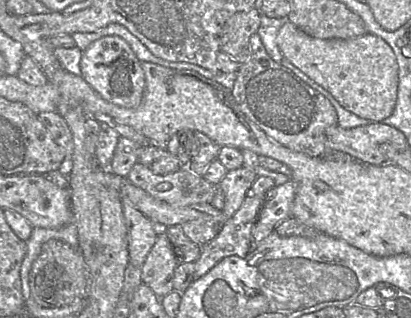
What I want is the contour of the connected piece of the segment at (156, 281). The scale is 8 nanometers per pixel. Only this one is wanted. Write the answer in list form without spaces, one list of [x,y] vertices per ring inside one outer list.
[[[159,228],[155,244],[141,266],[144,284],[162,298],[173,291],[174,271],[178,264],[172,245],[165,235],[165,229]]]

